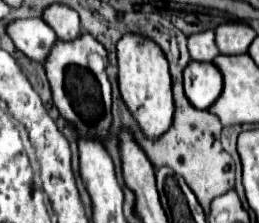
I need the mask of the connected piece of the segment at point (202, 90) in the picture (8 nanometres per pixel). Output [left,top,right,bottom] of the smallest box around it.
[184,62,222,110]

